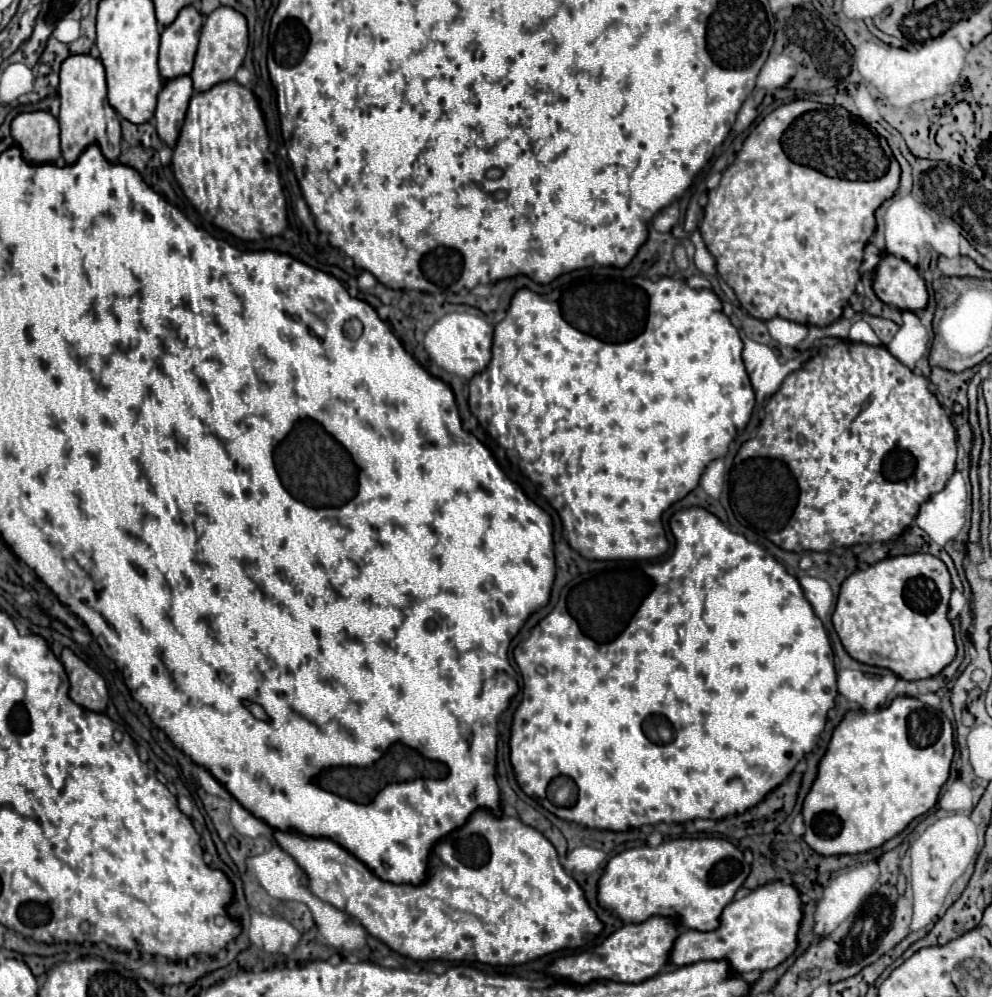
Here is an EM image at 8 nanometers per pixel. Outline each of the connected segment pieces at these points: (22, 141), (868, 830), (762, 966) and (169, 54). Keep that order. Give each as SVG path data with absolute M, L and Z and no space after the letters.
M50 111L18 113L10 129L28 163L54 163L60 157L60 127Z
M896 697L892 699L890 705L884 705L876 711L848 711L844 715L844 719L836 725L834 733L832 733L832 739L828 743L828 749L826 753L822 755L820 763L818 763L818 775L812 783L812 789L808 791L804 803L802 803L802 817L804 817L804 825L806 825L806 833L804 833L804 841L820 855L844 855L844 853L864 853L864 851L870 851L870 849L876 849L880 845L884 845L888 839L896 837L902 829L906 829L906 825L924 815L926 811L930 811L934 805L936 805L936 799L938 799L938 793L940 793L940 787L946 783L948 779L948 771L950 771L950 763L952 763L952 757L954 757L954 737L952 737L952 725L948 721L948 717L936 709L936 707L930 707L926 703L920 703L918 699L912 699L912 697Z
M780 881L756 887L746 897L728 903L720 915L720 927L714 931L682 931L670 951L668 963L690 965L698 961L728 961L730 975L766 971L780 965L796 949L796 931L802 919L800 893Z
M192 7L180 9L178 17L164 27L160 35L160 75L174 79L174 75L186 75L192 71L198 37L202 29L202 15Z

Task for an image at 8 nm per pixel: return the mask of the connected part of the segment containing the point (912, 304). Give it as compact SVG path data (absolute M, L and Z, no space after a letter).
M890 253L880 257L872 289L880 301L886 301L886 305L902 311L920 311L928 303L928 291L916 267Z

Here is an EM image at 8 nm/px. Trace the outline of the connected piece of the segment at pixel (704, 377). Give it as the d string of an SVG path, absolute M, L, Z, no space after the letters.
M634 277L630 281L624 281L624 279L604 279L604 281L594 281L594 289L570 289L570 291L552 291L548 295L538 295L530 289L518 289L510 301L510 307L506 311L506 317L494 327L493 345L491 350L491 360L486 369L478 375L474 375L470 381L468 381L468 391L470 391L470 397L468 397L468 405L470 405L470 411L476 415L478 423L490 433L496 442L505 449L508 459L513 465L520 463L520 471L534 483L538 483L542 487L542 495L548 499L548 503L558 511L560 519L562 519L562 529L564 529L564 537L566 541L570 543L570 547L574 551L578 551L584 559L598 559L598 561L612 561L612 559L656 559L660 557L662 553L666 553L668 549L668 539L664 535L664 529L662 529L662 523L660 523L660 517L662 513L678 499L686 497L696 485L698 485L698 479L704 471L704 467L710 463L710 459L718 459L718 455L726 455L728 451L728 445L730 441L746 427L750 415L752 415L752 409L754 409L754 391L752 391L752 385L750 385L750 379L748 379L748 373L744 369L744 363L740 359L740 353L742 353L742 339L740 339L740 333L738 329L732 325L732 321L724 315L722 311L722 303L720 299L714 295L714 291L710 289L702 289L702 291L694 291L686 285L684 279L660 279L660 281L650 281L650 279L642 279L642 277Z

